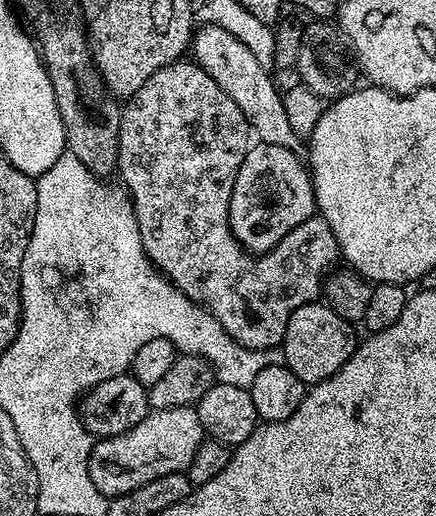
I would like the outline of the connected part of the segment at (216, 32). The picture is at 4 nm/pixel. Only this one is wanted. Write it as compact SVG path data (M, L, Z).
M204 23L195 30L190 42L191 52L196 64L201 65L206 72L218 83L234 103L238 103L238 111L246 115L251 132L256 133L261 142L266 145L277 145L296 151L301 148L301 134L287 122L286 111L283 109L282 93L276 90L274 82L268 78L265 66L256 58L254 51L246 47L240 39L230 35L221 25Z

